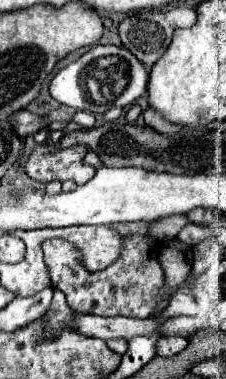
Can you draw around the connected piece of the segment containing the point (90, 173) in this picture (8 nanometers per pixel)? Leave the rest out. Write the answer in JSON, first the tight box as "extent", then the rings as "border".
{"extent":[25,144,95,184],"border":[[[47,144],[37,146],[27,158],[25,172],[29,178],[49,184],[53,180],[65,182],[73,180],[75,184],[85,184],[95,176],[95,168],[85,164],[83,158],[89,152],[87,146],[75,144],[71,148],[55,148],[51,150]]]}

